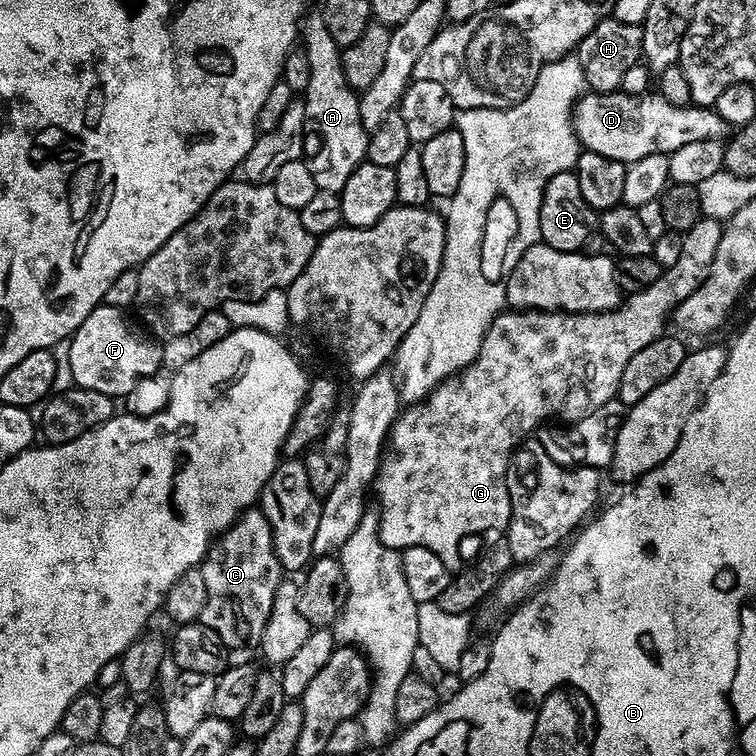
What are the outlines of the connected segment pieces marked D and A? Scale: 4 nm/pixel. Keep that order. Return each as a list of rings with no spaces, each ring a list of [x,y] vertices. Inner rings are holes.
[[[617,90],[585,93],[573,107],[575,134],[587,151],[625,164],[641,161],[650,154],[671,155],[687,143],[727,139],[732,126],[714,108],[701,105],[674,106],[659,94],[634,95]]]
[[[309,15],[302,24],[302,51],[306,54],[306,58],[310,58],[310,82],[302,94],[305,131],[302,159],[319,191],[338,194],[346,186],[346,178],[350,178],[356,167],[365,163],[370,132],[362,122],[359,95],[346,82],[346,74],[340,61],[342,49],[336,45],[334,38],[330,38],[330,30],[326,26],[323,15],[311,16]]]

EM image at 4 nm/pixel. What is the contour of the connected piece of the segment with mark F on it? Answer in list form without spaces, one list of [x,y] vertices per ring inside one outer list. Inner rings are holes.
[[[102,302],[86,314],[82,326],[72,333],[67,345],[70,350],[70,374],[75,387],[124,398],[134,390],[138,381],[155,377],[159,373],[156,371],[161,371],[163,343],[145,334],[139,327],[131,328],[124,316],[121,309]]]

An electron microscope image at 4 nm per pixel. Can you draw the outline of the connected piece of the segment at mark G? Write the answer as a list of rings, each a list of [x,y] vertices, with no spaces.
[[[709,216],[701,218],[690,226],[688,232],[683,233],[682,252],[678,257],[678,262],[674,266],[661,271],[658,282],[653,282],[651,286],[646,286],[646,290],[631,293],[627,297],[626,303],[619,308],[611,308],[609,312],[537,312],[535,310],[504,310],[499,316],[492,320],[492,326],[484,336],[484,341],[480,347],[480,352],[476,356],[476,361],[468,365],[463,372],[457,372],[449,380],[444,380],[435,390],[422,401],[413,403],[405,407],[396,418],[392,431],[386,441],[386,455],[381,459],[380,471],[376,474],[374,481],[374,496],[380,499],[378,511],[380,513],[380,537],[386,546],[397,550],[409,550],[412,547],[425,547],[432,550],[434,554],[442,560],[446,570],[451,574],[460,571],[462,559],[460,560],[460,547],[464,544],[467,536],[476,536],[479,532],[496,532],[507,529],[508,521],[514,516],[514,496],[508,493],[508,459],[512,456],[512,451],[539,426],[543,420],[548,420],[564,404],[564,399],[572,392],[572,387],[579,382],[583,376],[596,376],[596,400],[603,402],[605,400],[617,399],[620,390],[620,379],[622,370],[626,370],[626,362],[638,354],[645,346],[650,346],[659,336],[665,335],[666,328],[664,323],[669,323],[670,317],[675,313],[676,307],[702,282],[708,277],[710,264],[714,262],[714,254],[718,251],[719,239],[722,238],[724,224],[719,220]]]

